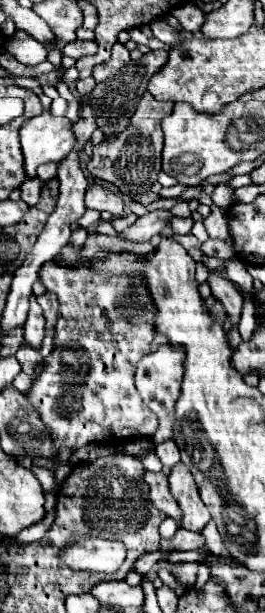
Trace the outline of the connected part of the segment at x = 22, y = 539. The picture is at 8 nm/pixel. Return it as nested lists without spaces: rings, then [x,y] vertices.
[[[51,510],[46,514],[42,521],[22,530],[16,537],[16,540],[22,544],[29,544],[39,540],[50,529],[55,519],[55,514],[56,510]]]

